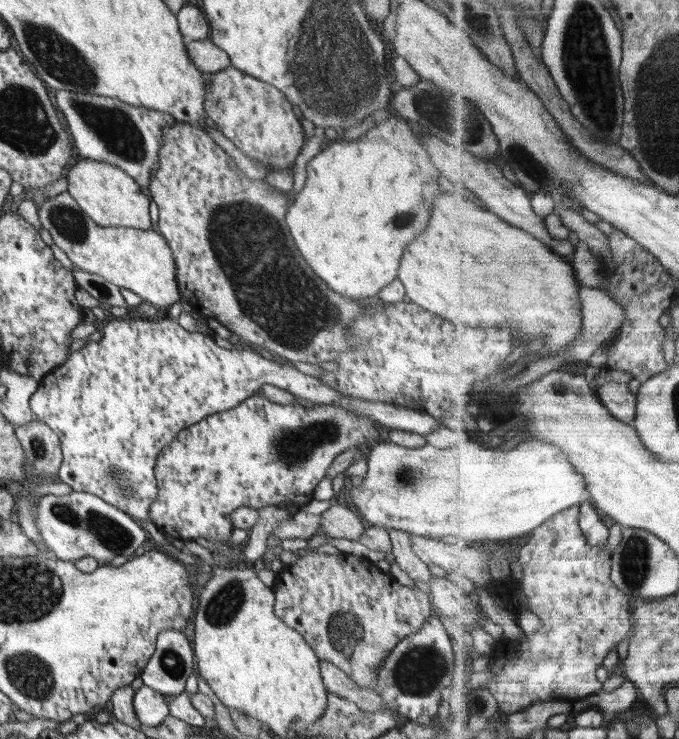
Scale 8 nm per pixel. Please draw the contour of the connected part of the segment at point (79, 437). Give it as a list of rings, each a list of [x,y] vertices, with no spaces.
[[[146,318],[141,320],[130,320],[129,322],[128,320],[122,319],[106,324],[101,334],[92,338],[84,348],[69,354],[68,359],[62,365],[46,374],[44,378],[41,378],[40,384],[30,397],[29,407],[37,420],[42,421],[42,423],[50,427],[58,436],[63,454],[58,476],[59,481],[69,484],[73,491],[87,492],[88,494],[94,494],[94,496],[102,498],[102,500],[105,500],[108,504],[115,506],[118,510],[122,510],[122,512],[125,512],[132,518],[136,518],[136,520],[150,521],[149,506],[157,497],[158,488],[155,477],[155,464],[157,463],[157,458],[159,457],[161,450],[165,446],[171,444],[171,442],[178,437],[180,431],[202,421],[202,418],[206,418],[211,414],[224,412],[238,406],[241,402],[250,398],[250,396],[256,395],[256,392],[261,390],[264,385],[272,385],[281,388],[282,390],[291,392],[293,395],[300,396],[300,398],[311,400],[314,404],[335,404],[335,406],[341,406],[341,408],[345,408],[345,410],[349,410],[349,412],[353,412],[354,414],[369,416],[378,426],[383,425],[390,427],[391,429],[419,434],[424,438],[426,438],[428,434],[439,430],[440,426],[443,424],[441,420],[436,419],[432,415],[414,410],[410,407],[392,404],[390,402],[385,403],[384,401],[367,401],[362,400],[361,398],[347,397],[337,390],[326,386],[320,379],[302,374],[300,370],[297,370],[293,366],[282,366],[282,364],[277,364],[274,361],[266,360],[266,358],[263,358],[260,354],[253,352],[252,350],[236,350],[235,348],[226,350],[226,348],[217,346],[216,343],[214,343],[214,338],[208,335],[202,335],[201,333],[188,332],[188,330],[185,330],[176,322]]]

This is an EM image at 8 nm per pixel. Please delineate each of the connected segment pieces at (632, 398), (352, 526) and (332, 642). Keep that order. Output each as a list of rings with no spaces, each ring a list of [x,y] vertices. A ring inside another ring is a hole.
[[[610,381],[598,390],[612,412],[630,425],[635,425],[639,413],[639,393],[634,394],[629,383]]]
[[[334,500],[332,507],[322,513],[321,533],[325,533],[329,538],[344,544],[346,540],[358,541],[367,524],[358,512],[353,512],[350,507],[342,505]]]
[[[308,553],[295,563],[285,565],[276,574],[273,591],[276,616],[299,632],[312,647],[320,661],[330,661],[348,674],[361,688],[377,686],[377,670],[385,663],[392,649],[408,635],[418,632],[435,612],[428,612],[429,591],[424,588],[402,586],[390,574],[376,567],[376,563],[352,554]]]

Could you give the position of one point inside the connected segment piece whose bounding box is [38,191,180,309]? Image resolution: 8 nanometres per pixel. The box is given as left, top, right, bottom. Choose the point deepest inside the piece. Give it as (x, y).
(141, 261)

